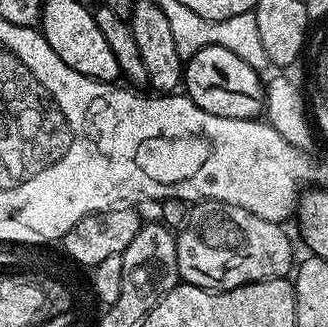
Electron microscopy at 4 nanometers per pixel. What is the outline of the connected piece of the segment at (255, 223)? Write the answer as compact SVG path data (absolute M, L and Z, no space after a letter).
M216 199L201 201L189 210L187 224L179 228L175 236L176 264L181 280L207 291L229 291L263 279L283 279L291 276L294 271L292 243L284 229L281 224L266 221L238 205L219 203Z

